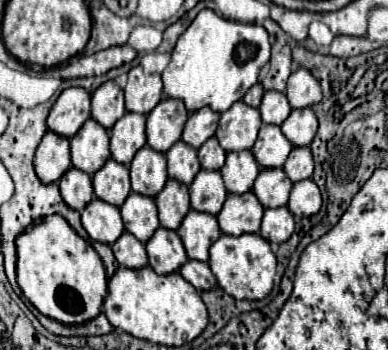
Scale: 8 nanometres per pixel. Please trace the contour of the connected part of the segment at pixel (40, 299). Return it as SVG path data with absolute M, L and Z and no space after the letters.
M61 215L45 217L31 231L17 237L17 283L39 313L63 325L83 325L95 319L103 311L103 301L107 297L107 273L101 257L69 227L69 223L65 223L65 219L61 219Z

